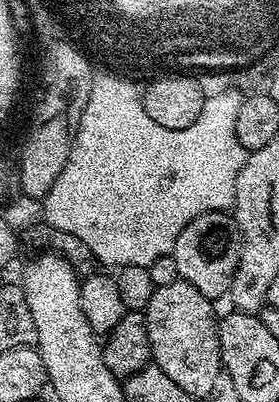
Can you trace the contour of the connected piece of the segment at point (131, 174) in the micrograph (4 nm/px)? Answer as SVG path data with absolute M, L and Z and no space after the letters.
M218 92L215 96L214 93L207 95L204 110L200 110L196 122L192 122L192 126L184 130L168 130L157 122L152 122L152 118L148 118L148 113L144 111L142 100L89 100L88 106L84 106L84 114L80 114L80 126L76 130L76 138L68 162L64 170L60 170L60 178L52 182L52 190L48 190L48 194L41 201L40 207L47 220L45 223L55 233L80 238L80 242L84 242L84 246L92 250L94 259L99 265L111 264L111 269L114 270L124 266L149 268L152 262L156 262L156 258L171 255L176 246L176 238L180 238L188 222L192 222L205 212L224 212L233 209L236 198L236 178L248 155L246 148L240 146L240 138L236 138L236 114L240 114L243 99L243 93L238 92Z

